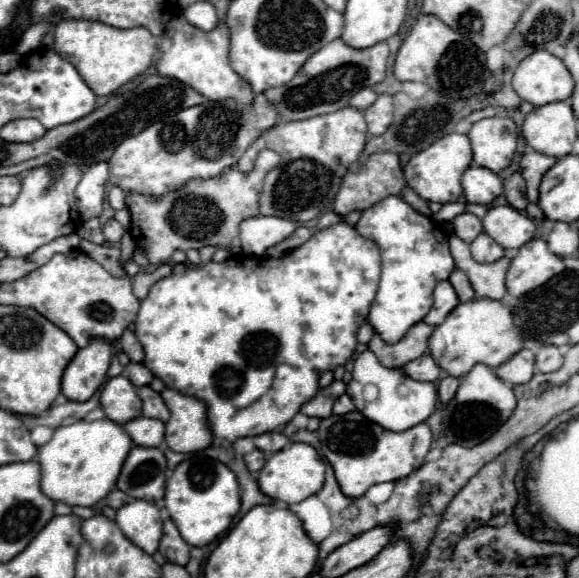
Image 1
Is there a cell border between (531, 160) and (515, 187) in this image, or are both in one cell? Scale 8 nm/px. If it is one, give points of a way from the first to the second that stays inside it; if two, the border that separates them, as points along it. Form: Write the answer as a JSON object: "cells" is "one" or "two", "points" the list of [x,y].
{"cells":"two","points":[[518,171],[523,175],[524,181],[526,182],[526,197],[528,198],[529,203]]}

